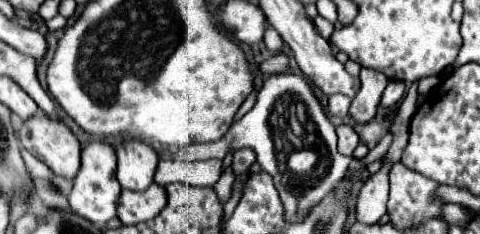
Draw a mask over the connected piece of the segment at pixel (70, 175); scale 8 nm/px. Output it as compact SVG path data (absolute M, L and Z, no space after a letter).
M42 113L36 115L32 121L24 121L22 129L20 129L20 143L42 163L46 163L50 167L50 171L58 177L64 177L68 181L72 181L80 169L80 141L76 139L76 135L62 123L62 121L48 121Z

